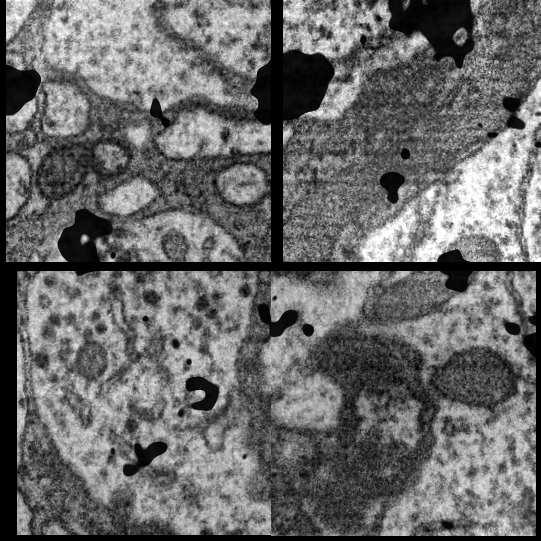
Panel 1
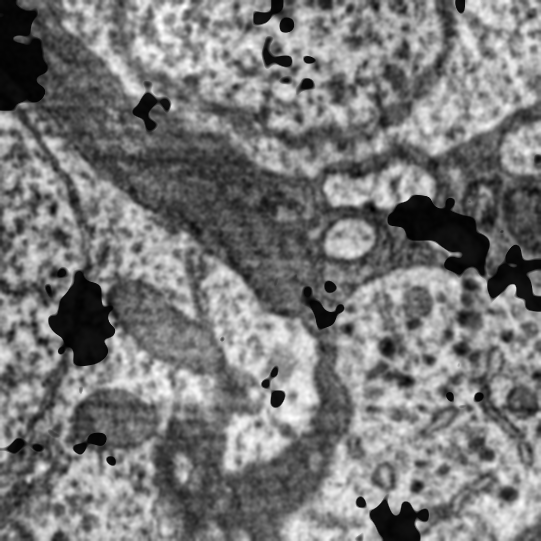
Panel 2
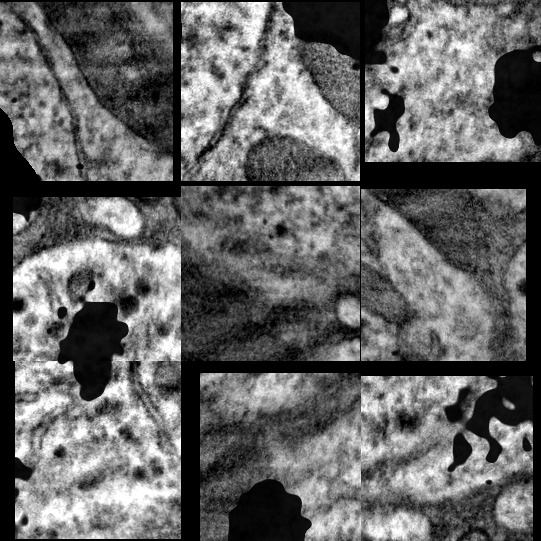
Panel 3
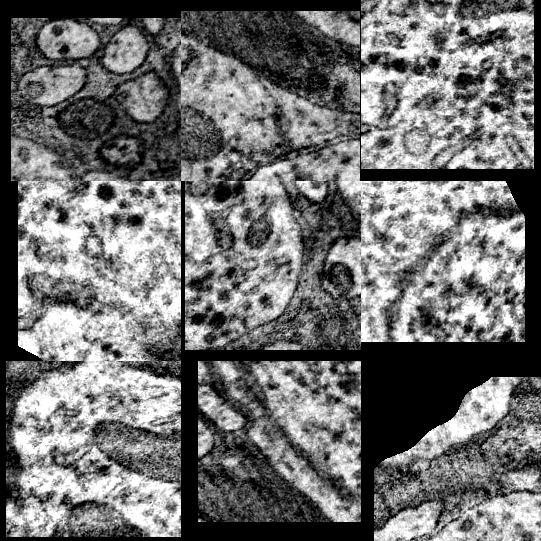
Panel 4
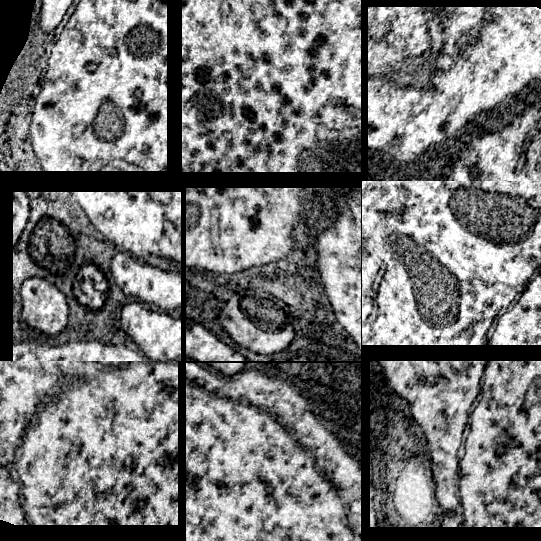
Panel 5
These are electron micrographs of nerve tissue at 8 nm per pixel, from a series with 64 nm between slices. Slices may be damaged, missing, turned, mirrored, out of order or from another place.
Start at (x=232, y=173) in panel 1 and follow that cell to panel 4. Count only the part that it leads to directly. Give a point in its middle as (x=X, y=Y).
(x=349, y=268)

